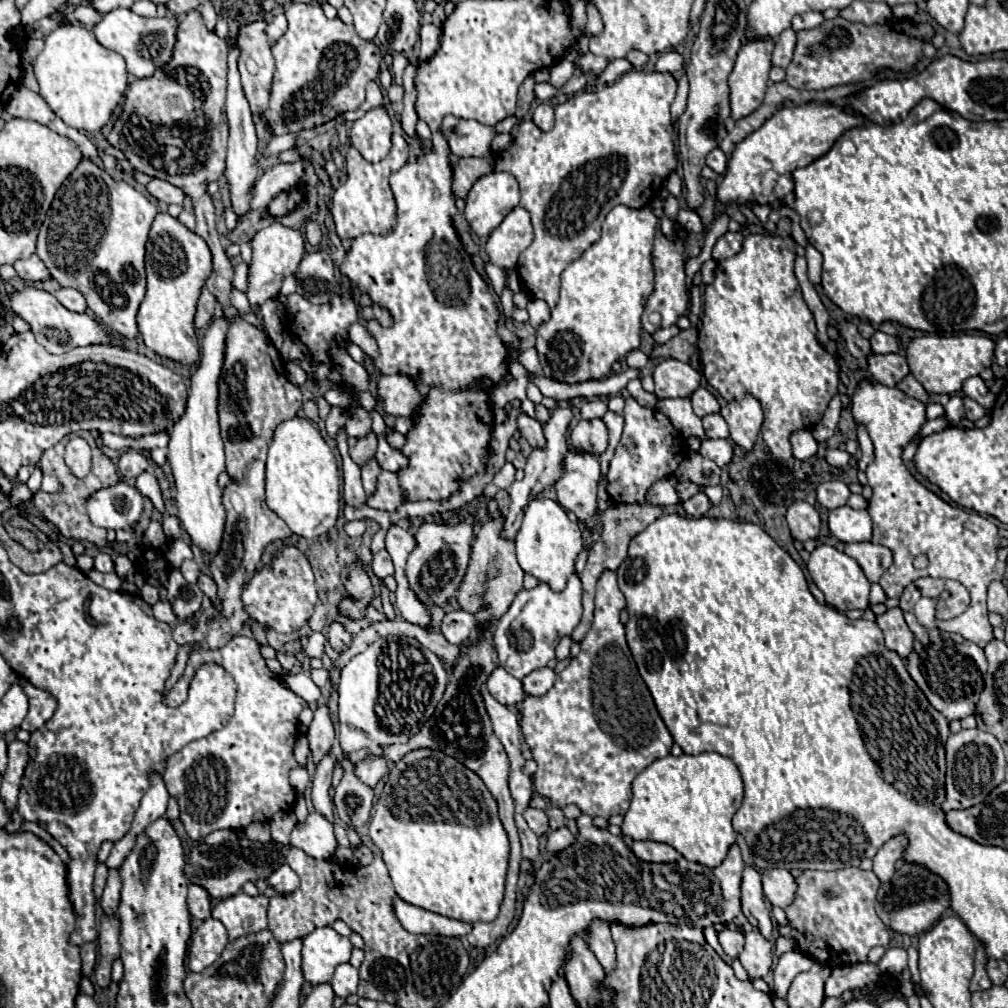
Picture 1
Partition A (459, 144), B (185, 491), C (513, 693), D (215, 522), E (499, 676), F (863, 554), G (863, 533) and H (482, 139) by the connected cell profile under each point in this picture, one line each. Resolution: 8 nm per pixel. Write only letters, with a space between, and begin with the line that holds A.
A H
B D
C E
F
G

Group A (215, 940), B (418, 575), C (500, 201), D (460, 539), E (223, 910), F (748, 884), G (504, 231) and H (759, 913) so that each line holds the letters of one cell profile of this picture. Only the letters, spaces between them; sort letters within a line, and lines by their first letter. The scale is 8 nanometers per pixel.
A
B D
C
E
F H
G

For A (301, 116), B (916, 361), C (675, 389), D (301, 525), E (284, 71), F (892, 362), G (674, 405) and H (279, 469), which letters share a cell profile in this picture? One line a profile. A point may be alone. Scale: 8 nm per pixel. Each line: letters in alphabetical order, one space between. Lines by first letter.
A E
B
C
D H
F
G

